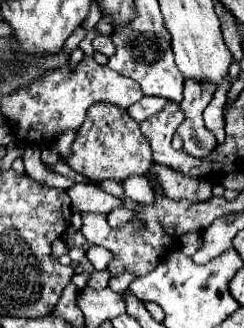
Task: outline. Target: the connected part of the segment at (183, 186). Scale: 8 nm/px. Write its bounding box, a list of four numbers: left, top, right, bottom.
[155,165,213,203]

